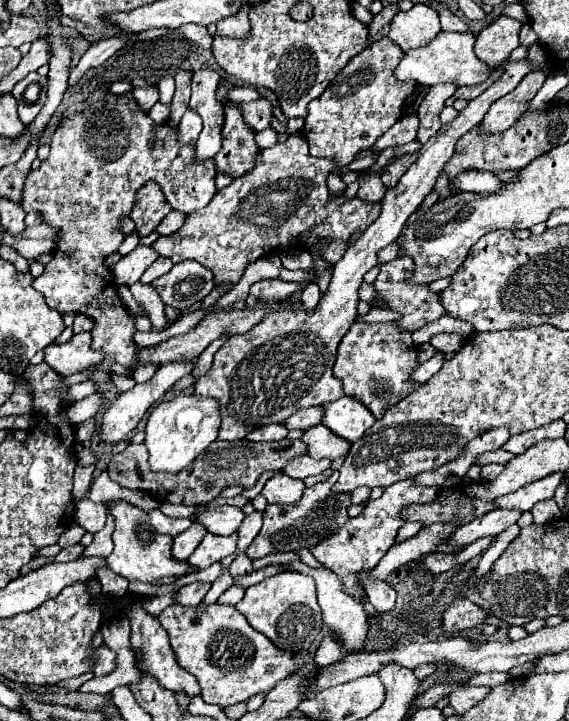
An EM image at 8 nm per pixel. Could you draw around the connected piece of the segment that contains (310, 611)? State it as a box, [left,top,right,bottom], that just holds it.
[235,571,321,653]

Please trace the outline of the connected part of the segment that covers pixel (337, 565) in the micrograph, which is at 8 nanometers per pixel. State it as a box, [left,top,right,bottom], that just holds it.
[311,479,439,597]

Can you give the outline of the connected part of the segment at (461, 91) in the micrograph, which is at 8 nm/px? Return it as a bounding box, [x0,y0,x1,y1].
[455,81,491,101]

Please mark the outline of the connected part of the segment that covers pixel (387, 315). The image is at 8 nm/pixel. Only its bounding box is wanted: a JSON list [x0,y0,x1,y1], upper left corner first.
[355,307,401,323]

